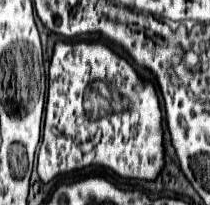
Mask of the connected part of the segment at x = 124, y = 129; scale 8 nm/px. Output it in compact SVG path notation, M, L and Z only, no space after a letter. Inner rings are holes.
M55 43L47 75L45 127L37 157L37 171L41 181L47 183L61 173L83 169L87 165L109 167L117 175L129 179L155 179L163 167L161 141L161 109L153 83L137 79L137 71L131 67L131 63L111 51L105 43ZM95 79L115 83L115 89L123 99L129 101L129 107L103 119L89 121L83 115L83 93Z

